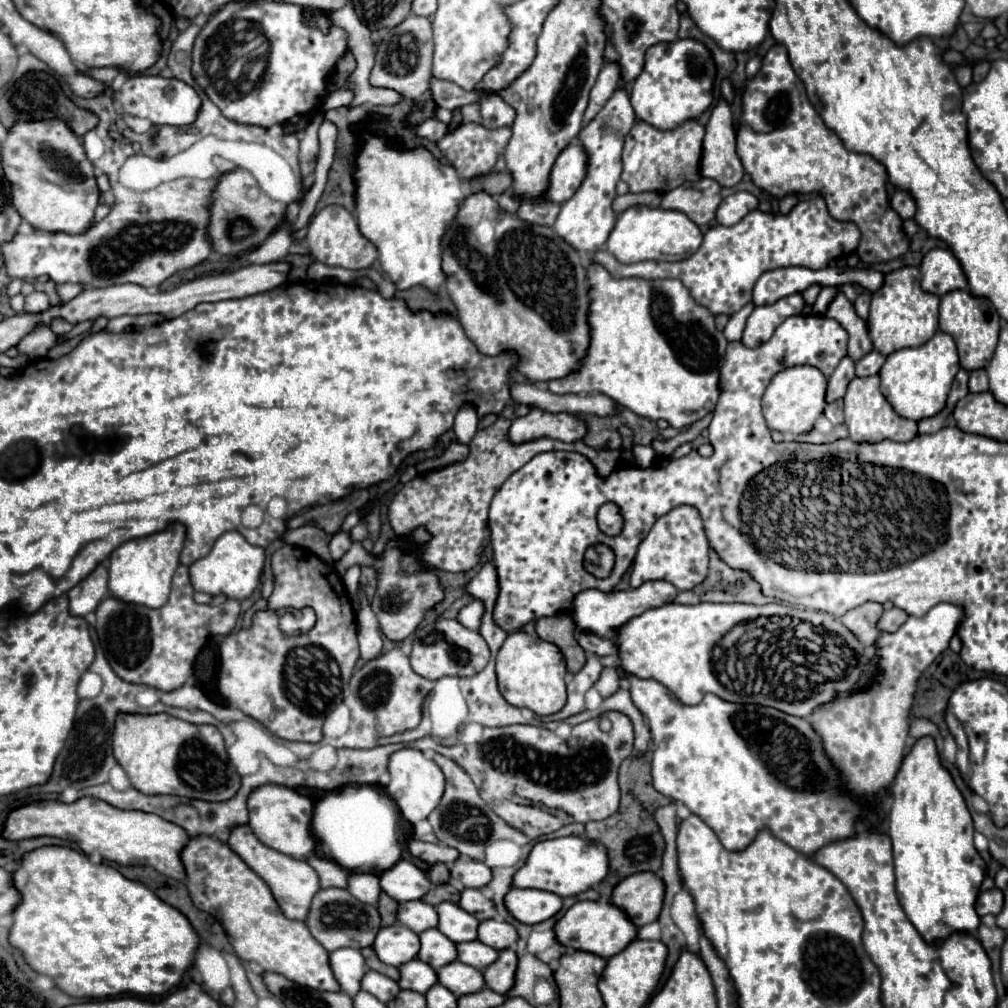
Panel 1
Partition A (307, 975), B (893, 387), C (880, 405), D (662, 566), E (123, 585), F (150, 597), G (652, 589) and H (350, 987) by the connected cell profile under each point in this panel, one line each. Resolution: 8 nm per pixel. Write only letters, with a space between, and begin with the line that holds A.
A
B
C
D
E F
G
H

